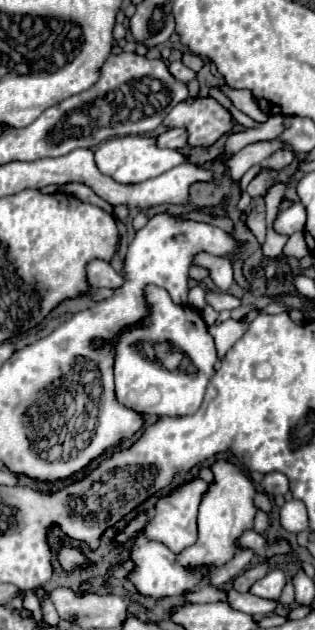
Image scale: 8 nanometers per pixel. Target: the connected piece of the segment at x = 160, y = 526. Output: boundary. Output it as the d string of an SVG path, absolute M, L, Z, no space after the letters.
M194 480L194 482L188 482L184 486L180 486L178 490L174 490L170 496L164 496L158 500L156 504L156 512L154 516L150 518L148 526L144 528L144 536L148 540L156 540L156 542L162 542L164 546L168 546L172 552L182 552L184 548L192 546L198 538L198 528L196 528L196 516L198 516L198 506L200 506L200 500L202 496L206 494L208 490L208 484L204 480Z

